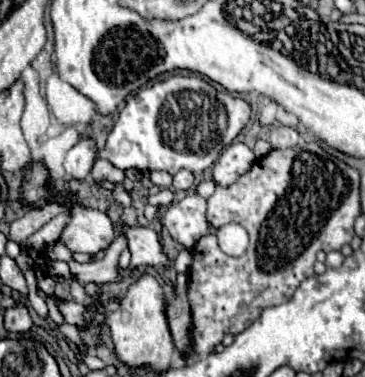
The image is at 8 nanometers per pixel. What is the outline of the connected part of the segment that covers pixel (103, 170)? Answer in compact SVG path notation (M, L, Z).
M98 158L94 168L92 168L92 178L94 180L108 180L108 182L122 182L124 180L124 172L116 166L112 166L108 160Z

